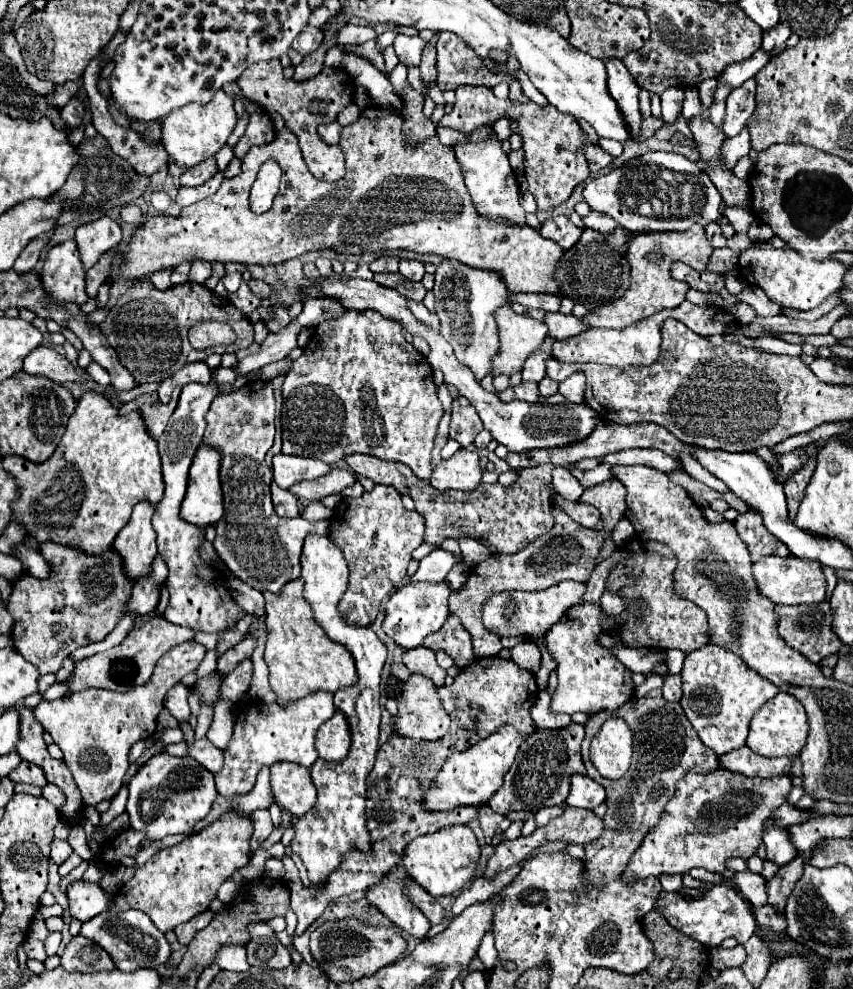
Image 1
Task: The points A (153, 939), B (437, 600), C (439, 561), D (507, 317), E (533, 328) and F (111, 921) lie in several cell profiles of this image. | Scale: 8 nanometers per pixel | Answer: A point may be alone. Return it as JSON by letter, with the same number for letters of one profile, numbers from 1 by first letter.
{"A":1,"B":2,"C":3,"D":4,"E":4,"F":1}

